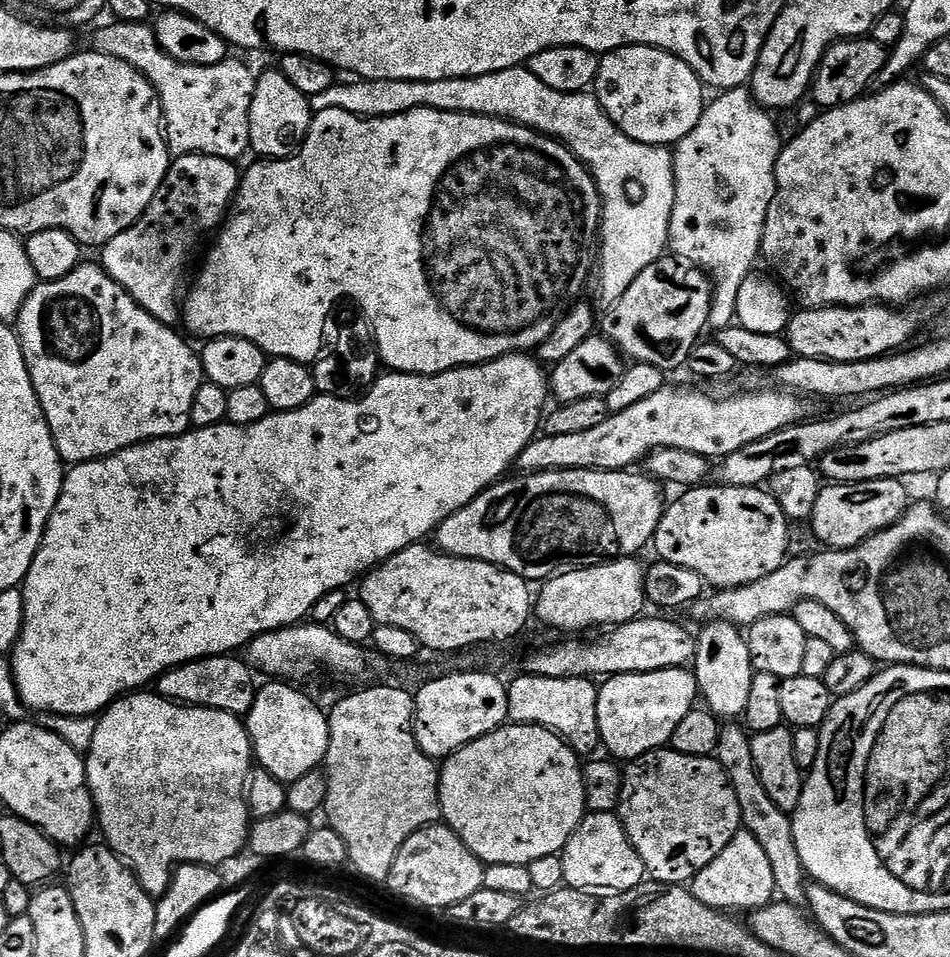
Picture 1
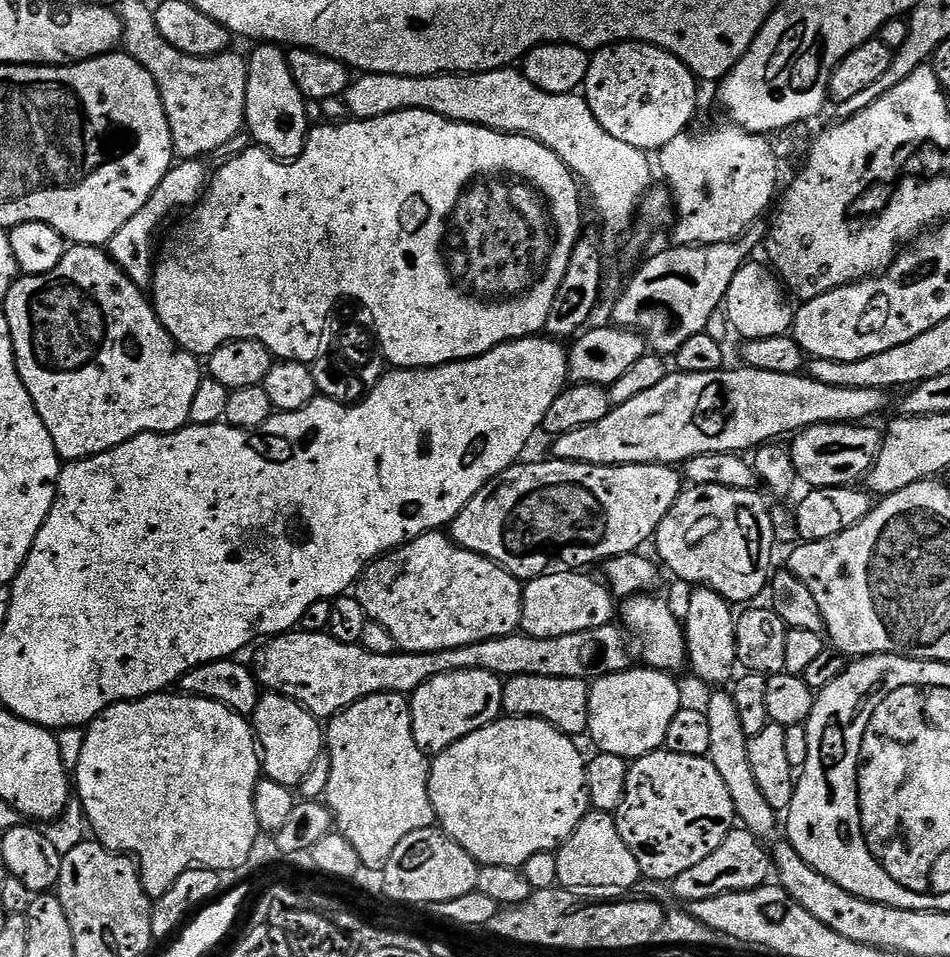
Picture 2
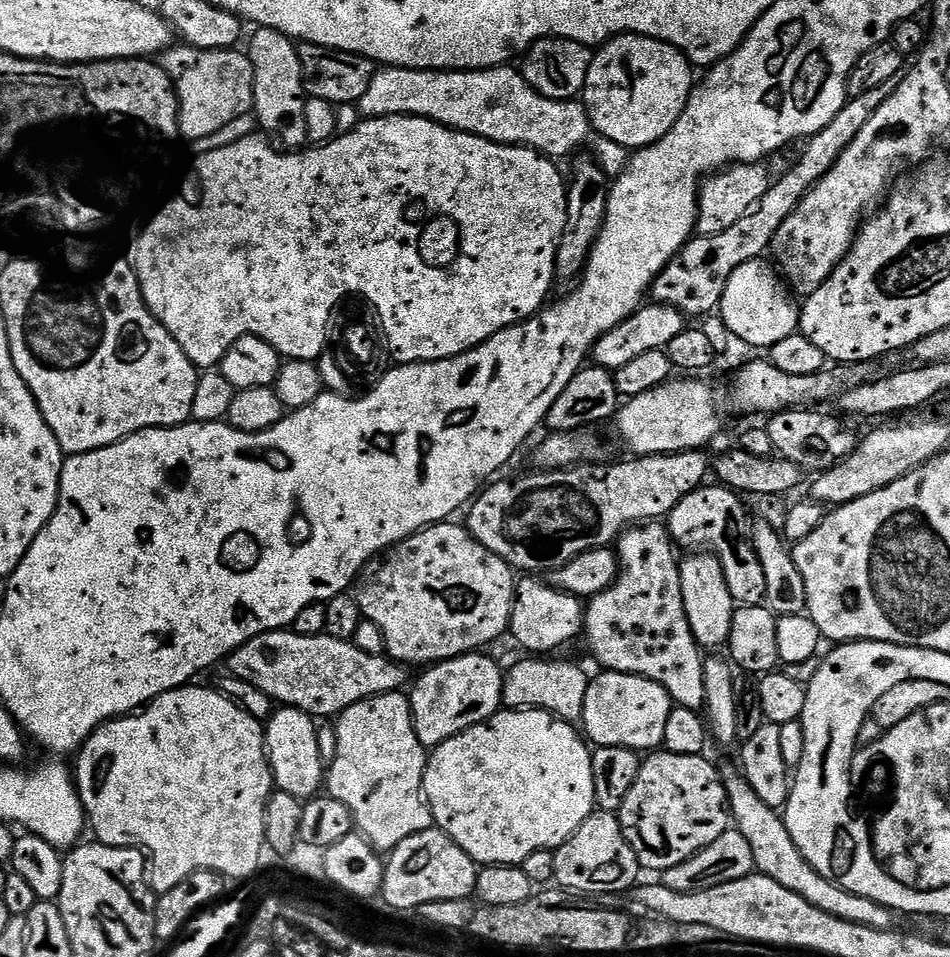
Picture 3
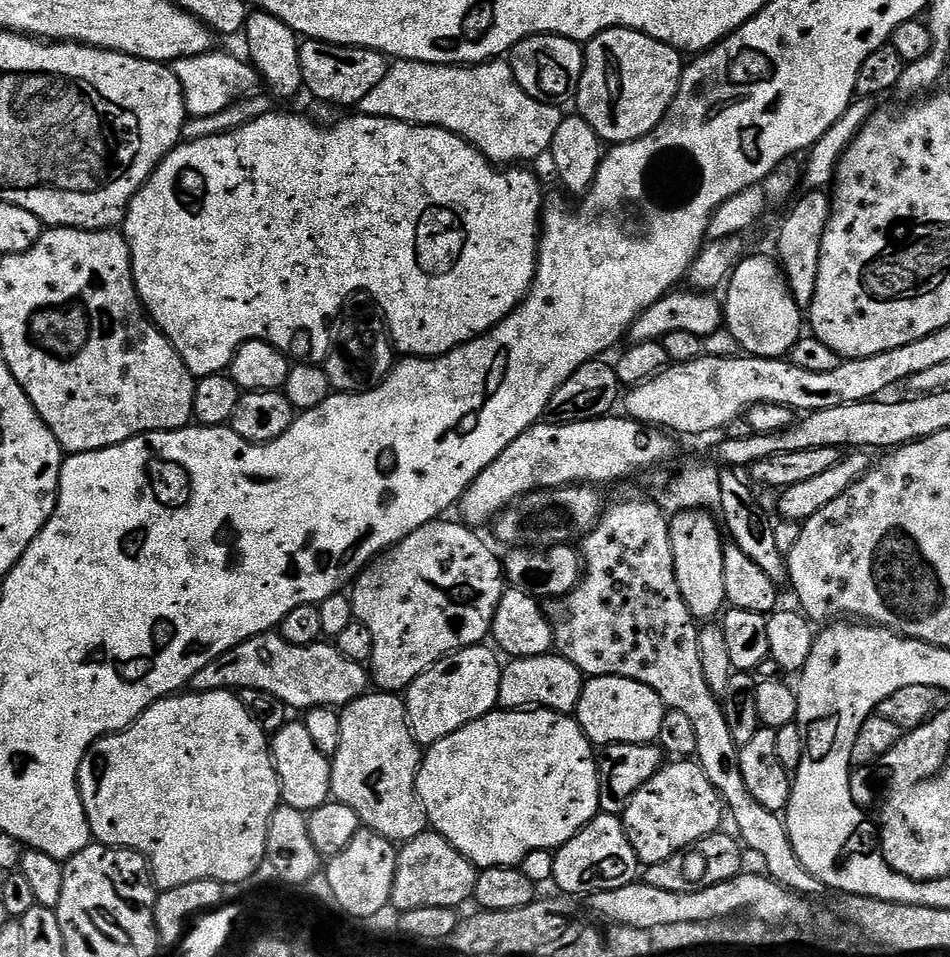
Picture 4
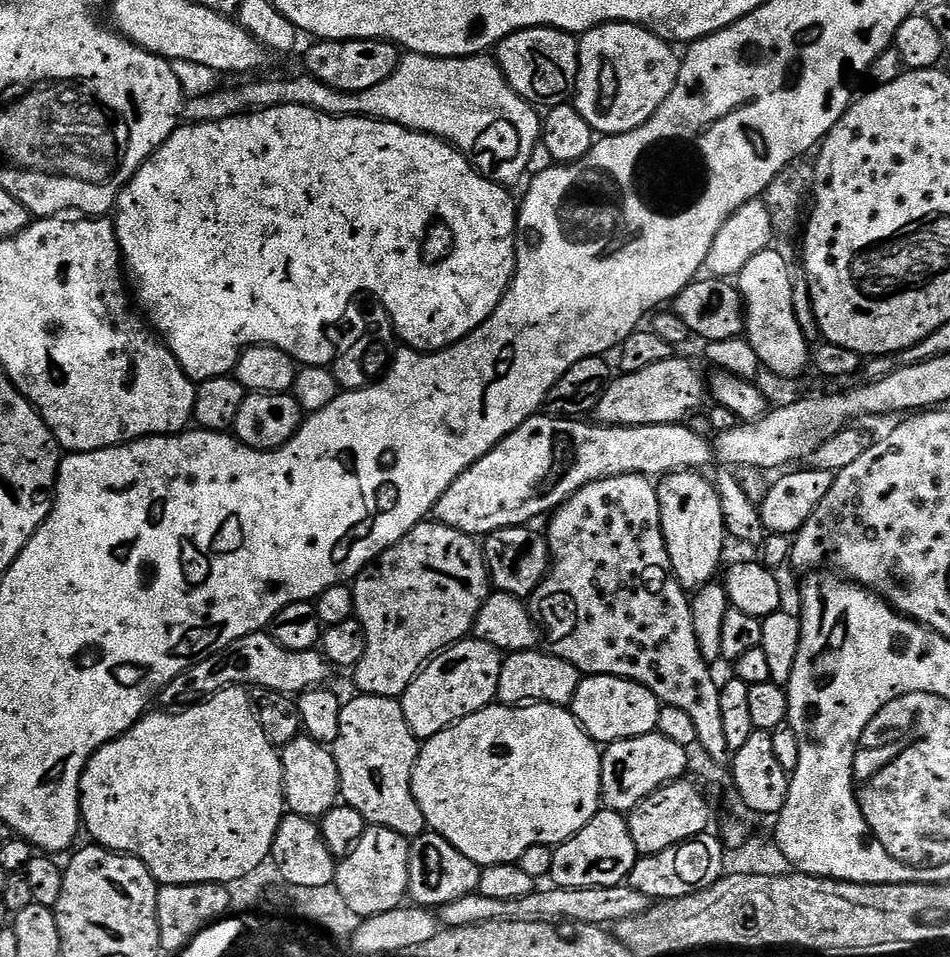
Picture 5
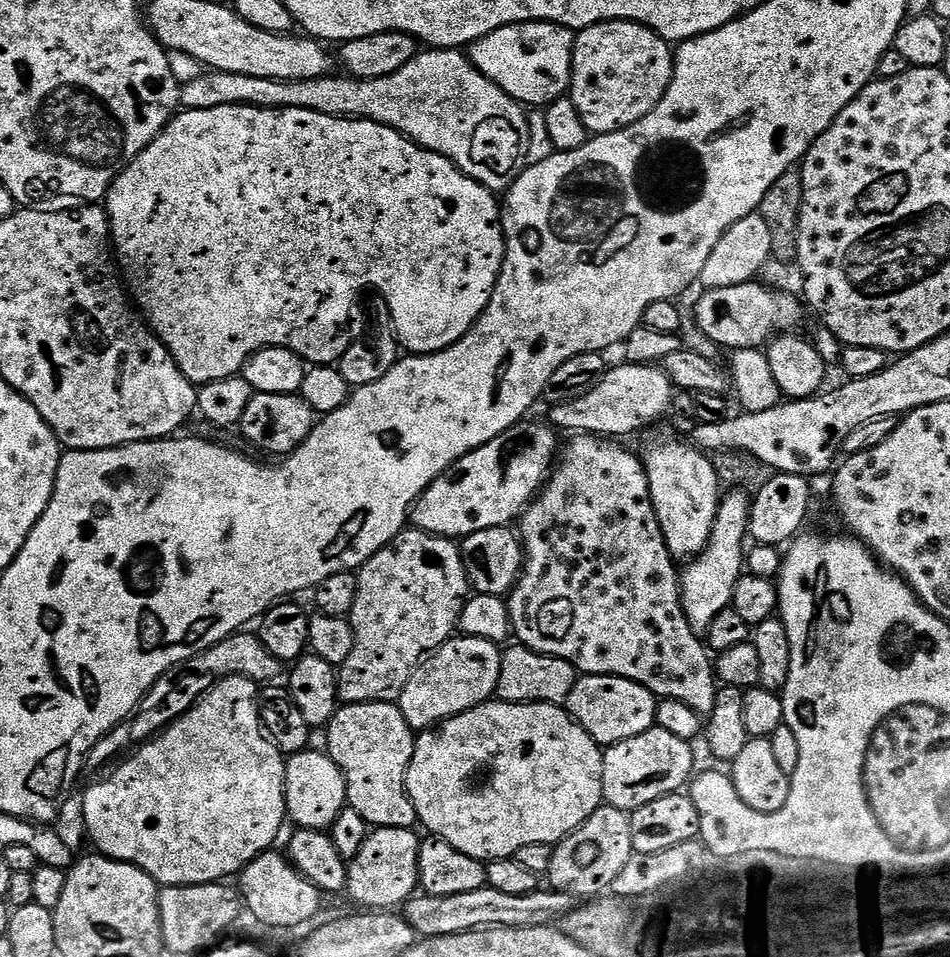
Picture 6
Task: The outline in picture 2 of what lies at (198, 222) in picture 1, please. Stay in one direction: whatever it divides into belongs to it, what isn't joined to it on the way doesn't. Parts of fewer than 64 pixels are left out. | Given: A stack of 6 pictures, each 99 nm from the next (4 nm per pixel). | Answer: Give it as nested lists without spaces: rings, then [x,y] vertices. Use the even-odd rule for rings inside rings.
[[[184,158],[173,163],[166,178],[162,178],[162,182],[158,182],[158,190],[154,190],[154,194],[150,194],[146,206],[142,206],[142,210],[138,210],[138,214],[134,214],[134,218],[130,218],[130,222],[126,222],[126,226],[122,226],[122,230],[118,230],[118,234],[114,234],[114,238],[107,244],[106,251],[112,261],[139,288],[147,289],[151,285],[154,261],[158,256],[156,231],[163,226],[164,219],[174,215],[179,208],[188,210],[200,203],[200,198],[204,195],[204,189],[208,187],[210,179],[209,169],[204,169],[204,163],[205,161],[200,158]]]

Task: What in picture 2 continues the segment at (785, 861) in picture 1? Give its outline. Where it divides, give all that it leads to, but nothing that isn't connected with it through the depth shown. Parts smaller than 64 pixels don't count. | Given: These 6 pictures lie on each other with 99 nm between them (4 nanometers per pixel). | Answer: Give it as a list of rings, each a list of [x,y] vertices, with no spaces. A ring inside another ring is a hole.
[[[716,690],[708,700],[706,711],[710,718],[710,750],[707,758],[714,762],[714,770],[722,774],[722,782],[726,782],[726,791],[730,798],[734,798],[734,810],[737,821],[750,834],[754,834],[761,842],[768,839],[776,832],[776,820],[778,814],[762,798],[762,790],[758,790],[758,782],[754,779],[754,773],[750,766],[750,750],[746,730],[742,730],[742,718],[738,714],[738,706],[734,702],[731,691]]]

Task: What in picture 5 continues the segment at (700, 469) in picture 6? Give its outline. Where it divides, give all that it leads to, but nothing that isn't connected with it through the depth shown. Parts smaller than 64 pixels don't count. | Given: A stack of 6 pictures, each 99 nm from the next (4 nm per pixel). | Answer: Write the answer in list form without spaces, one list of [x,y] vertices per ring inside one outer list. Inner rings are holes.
[[[696,470],[673,472],[659,481],[656,490],[660,499],[660,521],[666,550],[670,554],[670,566],[685,590],[699,590],[717,579],[716,571],[720,568],[720,559],[724,556],[724,540],[726,541],[722,504],[716,485],[711,479],[703,480],[700,476],[703,475]]]

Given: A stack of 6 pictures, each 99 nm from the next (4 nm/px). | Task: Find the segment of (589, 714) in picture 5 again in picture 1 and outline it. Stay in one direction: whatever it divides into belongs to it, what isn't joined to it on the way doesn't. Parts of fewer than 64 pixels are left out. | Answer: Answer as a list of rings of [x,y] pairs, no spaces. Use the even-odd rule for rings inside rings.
[[[687,667],[610,676],[599,685],[599,690],[600,742],[620,762],[631,762],[665,747],[671,741],[674,730],[678,730],[678,722],[692,712],[698,700],[696,678]]]

